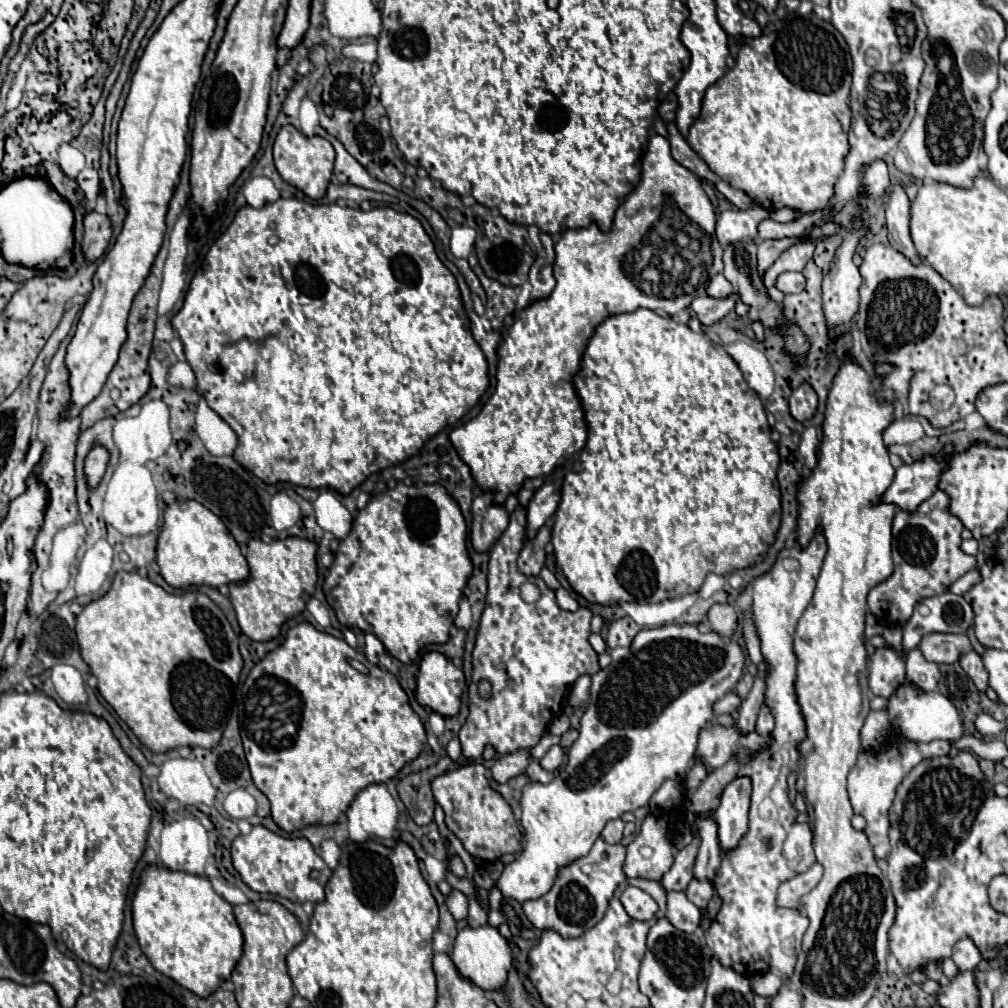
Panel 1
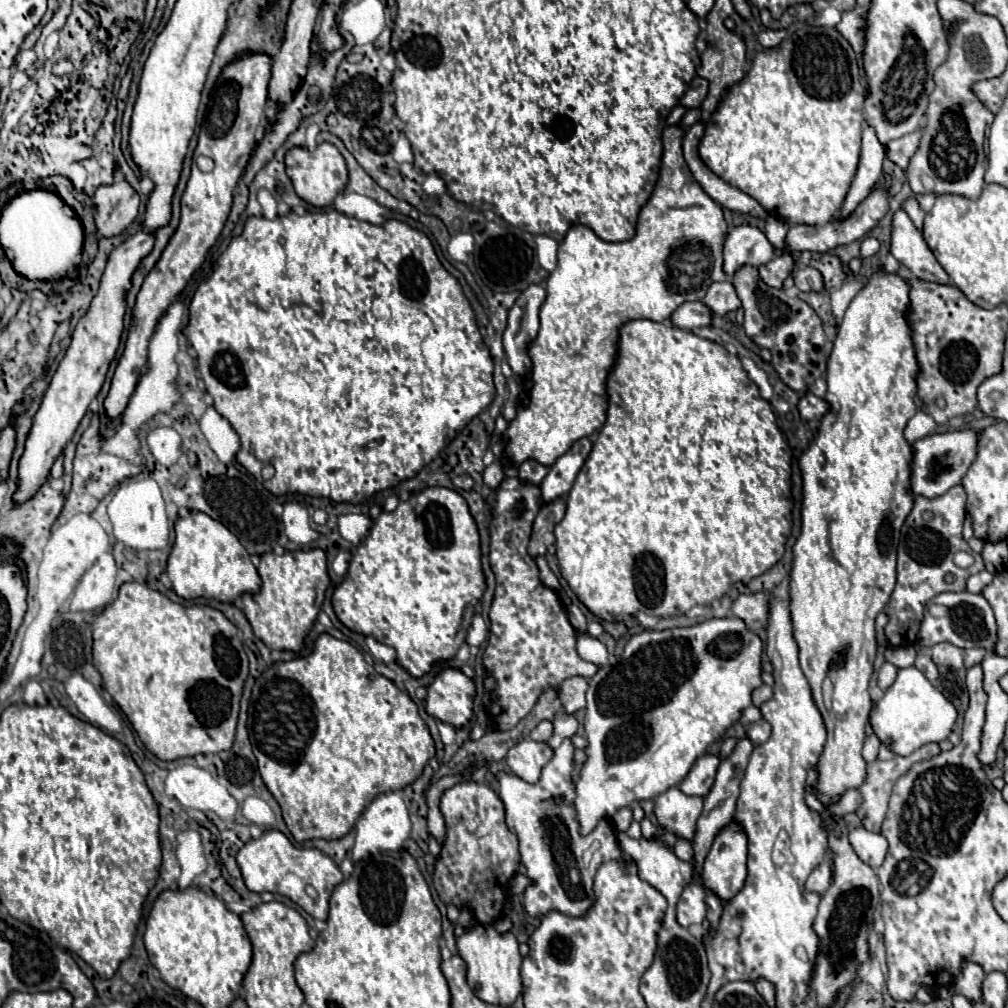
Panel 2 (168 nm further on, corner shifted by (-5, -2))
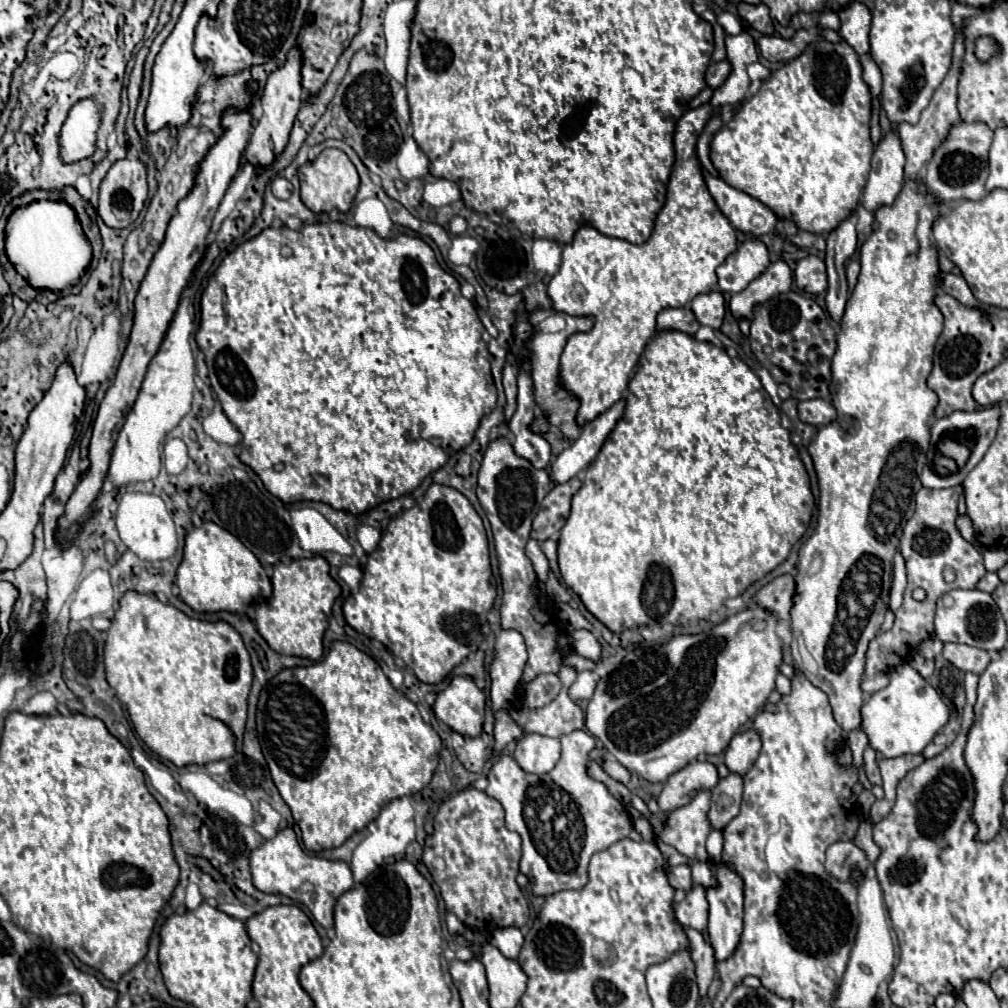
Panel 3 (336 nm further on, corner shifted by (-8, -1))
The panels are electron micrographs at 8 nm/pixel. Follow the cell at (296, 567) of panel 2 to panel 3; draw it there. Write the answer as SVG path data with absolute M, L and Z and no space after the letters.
M323 557L297 559L289 565L279 565L271 577L273 595L269 601L257 605L257 631L281 655L295 655L317 661L323 655L323 635L329 627L329 615L341 587L329 575L329 563Z

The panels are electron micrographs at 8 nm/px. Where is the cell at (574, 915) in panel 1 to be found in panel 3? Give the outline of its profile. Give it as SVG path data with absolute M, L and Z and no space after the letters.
M575 731L561 737L561 759L557 765L543 775L533 775L523 771L517 761L509 755L503 755L489 771L489 787L485 793L489 797L495 797L503 809L505 809L505 823L509 831L517 831L521 835L521 861L519 871L527 875L531 881L535 895L553 895L563 889L581 889L587 883L587 865L593 853L603 851L617 843L619 839L629 837L633 829L631 815L625 807L625 803L609 793L609 789L601 783L589 777L589 751L597 745L595 737L585 731Z

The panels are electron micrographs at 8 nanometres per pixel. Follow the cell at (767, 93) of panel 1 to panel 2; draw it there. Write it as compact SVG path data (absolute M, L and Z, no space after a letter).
M804 24L804 26L798 26L796 34L790 34L784 42L780 42L780 46L762 50L754 56L752 66L744 76L744 82L736 82L736 86L732 86L732 90L728 90L728 94L724 94L724 98L720 100L720 106L716 108L716 114L712 114L712 118L708 120L706 132L704 132L700 146L698 146L698 152L700 152L700 158L704 160L704 164L716 176L720 176L730 186L742 190L744 194L756 198L768 214L774 214L774 216L778 216L790 224L816 224L816 226L820 226L820 224L830 222L840 212L842 202L844 202L848 188L852 184L852 178L856 174L858 156L860 156L862 124L864 124L862 102L864 102L864 84L862 84L862 78L858 72L856 52L852 50L850 42L836 28Z

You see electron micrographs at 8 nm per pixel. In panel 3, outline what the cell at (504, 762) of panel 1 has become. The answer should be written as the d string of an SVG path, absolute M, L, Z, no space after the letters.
M533 733L517 741L513 757L525 771L541 775L555 767L555 763L559 761L559 753L561 753L559 739Z

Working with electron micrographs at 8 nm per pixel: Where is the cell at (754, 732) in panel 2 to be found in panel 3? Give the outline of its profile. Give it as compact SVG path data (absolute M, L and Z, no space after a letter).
M747 729L743 733L737 733L727 751L725 751L725 765L731 773L739 773L741 777L751 769L761 749L761 739L753 729Z

